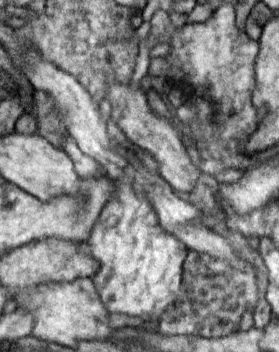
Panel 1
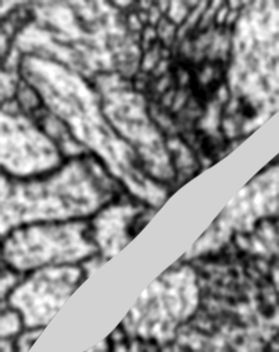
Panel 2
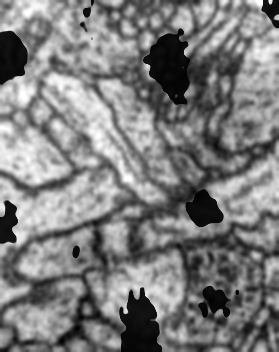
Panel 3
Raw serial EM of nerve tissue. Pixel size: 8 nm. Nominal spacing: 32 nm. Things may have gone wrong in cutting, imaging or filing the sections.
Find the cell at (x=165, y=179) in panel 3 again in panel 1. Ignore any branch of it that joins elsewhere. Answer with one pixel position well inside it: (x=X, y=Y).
(x=140, y=124)

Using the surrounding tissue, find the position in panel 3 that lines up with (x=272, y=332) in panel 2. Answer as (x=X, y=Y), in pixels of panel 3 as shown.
(x=254, y=309)

